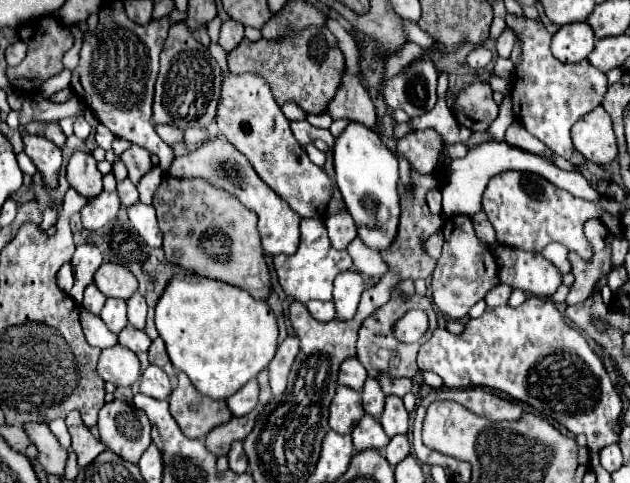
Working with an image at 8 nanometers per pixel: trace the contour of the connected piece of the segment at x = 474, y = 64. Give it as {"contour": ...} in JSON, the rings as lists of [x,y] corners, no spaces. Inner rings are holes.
{"contour":[[[483,46],[475,48],[467,57],[467,64],[472,69],[485,67],[492,60],[492,53]]]}

